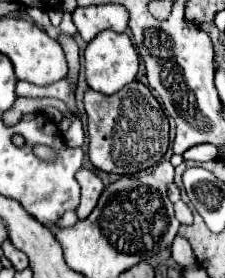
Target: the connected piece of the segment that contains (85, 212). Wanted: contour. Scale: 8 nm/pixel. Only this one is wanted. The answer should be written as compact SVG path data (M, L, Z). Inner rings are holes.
M81 169L77 173L77 181L81 185L81 203L77 207L77 215L79 215L79 219L87 219L91 215L91 211L95 209L105 187L103 187L101 179L89 169Z

